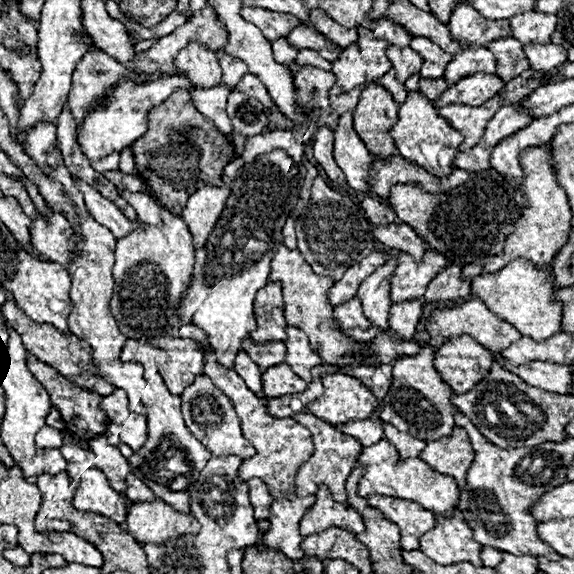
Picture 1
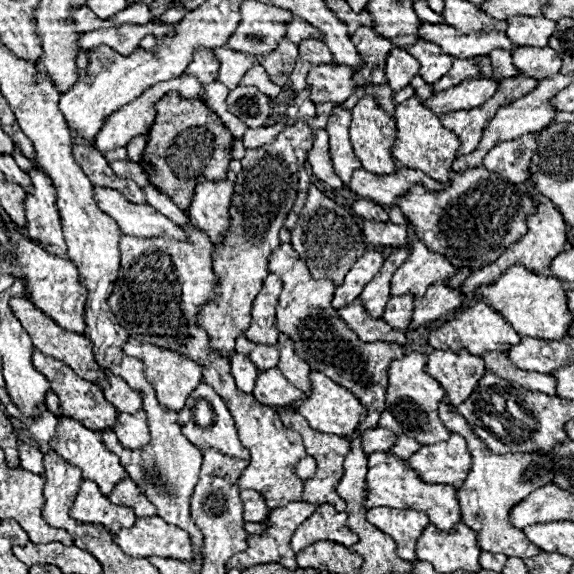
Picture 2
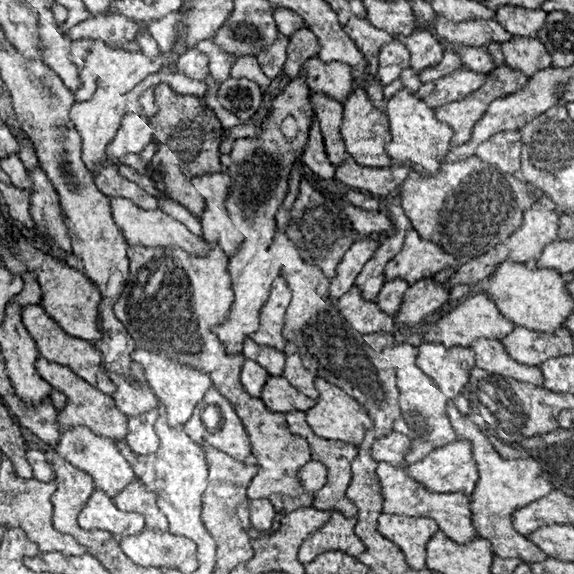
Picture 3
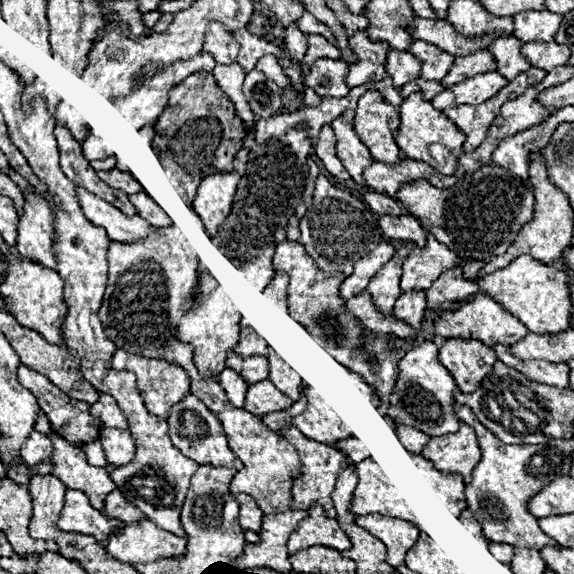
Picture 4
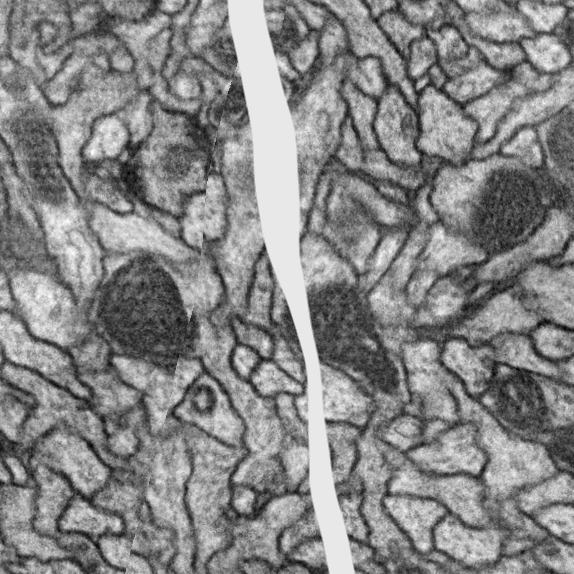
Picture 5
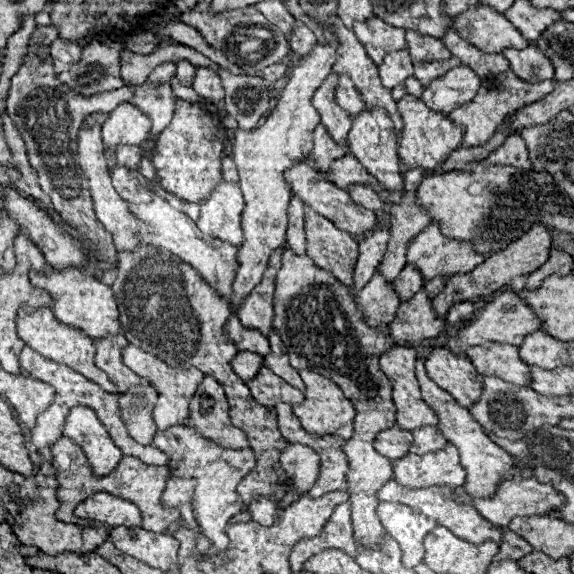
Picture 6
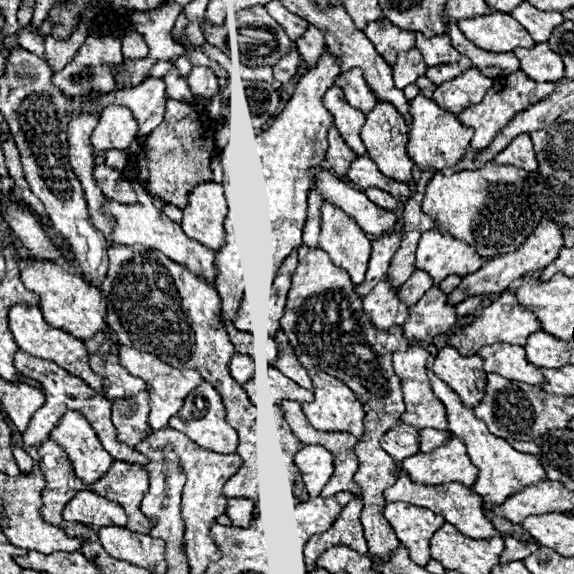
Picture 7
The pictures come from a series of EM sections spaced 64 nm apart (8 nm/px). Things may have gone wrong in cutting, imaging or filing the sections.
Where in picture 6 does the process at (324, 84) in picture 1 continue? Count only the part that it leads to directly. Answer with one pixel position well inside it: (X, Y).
(346, 95)

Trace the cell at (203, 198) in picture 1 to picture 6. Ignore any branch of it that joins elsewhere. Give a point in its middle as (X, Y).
(222, 213)

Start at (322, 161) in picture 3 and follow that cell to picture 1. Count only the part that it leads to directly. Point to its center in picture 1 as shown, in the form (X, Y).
(324, 141)

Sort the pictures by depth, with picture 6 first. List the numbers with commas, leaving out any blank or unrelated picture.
6, 7, 5, 3, 2, 4, 1

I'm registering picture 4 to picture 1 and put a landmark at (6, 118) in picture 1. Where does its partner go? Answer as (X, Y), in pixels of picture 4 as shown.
(3, 119)

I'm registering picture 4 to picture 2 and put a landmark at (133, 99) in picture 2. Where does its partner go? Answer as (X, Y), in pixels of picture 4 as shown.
(146, 86)

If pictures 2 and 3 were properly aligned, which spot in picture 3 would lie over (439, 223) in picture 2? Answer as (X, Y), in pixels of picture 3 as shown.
(431, 216)

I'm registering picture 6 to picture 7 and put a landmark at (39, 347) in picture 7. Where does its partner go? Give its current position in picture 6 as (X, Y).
(47, 346)

